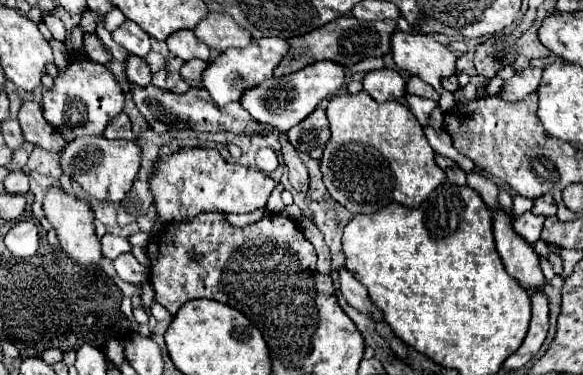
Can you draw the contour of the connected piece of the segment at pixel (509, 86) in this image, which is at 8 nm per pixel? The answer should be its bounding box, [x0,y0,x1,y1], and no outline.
[502,67,542,99]

